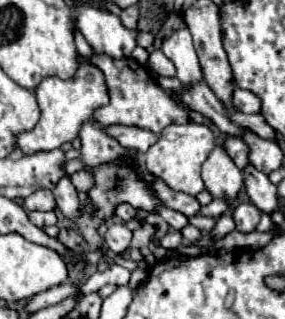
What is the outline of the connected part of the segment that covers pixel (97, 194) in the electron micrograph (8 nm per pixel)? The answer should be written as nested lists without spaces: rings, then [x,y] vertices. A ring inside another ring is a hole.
[[[130,159],[130,161],[120,161],[120,163],[102,163],[98,167],[92,167],[92,177],[94,177],[94,187],[92,191],[88,193],[90,201],[92,201],[92,219],[96,219],[98,223],[106,223],[108,219],[114,217],[114,211],[118,205],[122,203],[130,203],[132,207],[136,209],[142,209],[146,213],[158,213],[162,215],[162,219],[174,227],[174,229],[182,229],[184,225],[188,225],[188,219],[186,215],[166,207],[158,195],[154,193],[152,189],[152,183],[142,179],[142,169],[144,169],[144,163],[140,163],[140,159]]]

